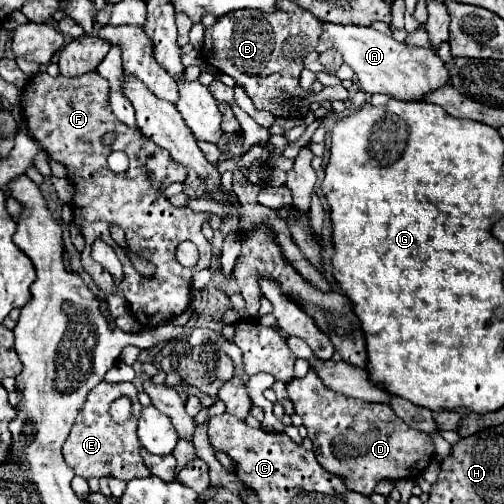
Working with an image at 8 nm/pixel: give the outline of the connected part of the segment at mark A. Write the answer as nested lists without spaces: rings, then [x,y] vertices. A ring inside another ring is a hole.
[[[324,23],[324,37],[334,43],[334,49],[342,53],[344,63],[354,69],[358,83],[366,93],[386,93],[400,101],[422,101],[424,95],[448,85],[450,81],[446,65],[432,49],[408,47],[406,43],[398,43],[390,35],[378,33],[372,27],[340,27]]]

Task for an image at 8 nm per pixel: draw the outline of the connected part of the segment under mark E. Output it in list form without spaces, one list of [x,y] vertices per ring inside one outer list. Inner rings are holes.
[[[108,381],[98,383],[88,393],[86,403],[82,405],[76,417],[76,423],[72,425],[72,433],[62,447],[64,459],[74,469],[74,473],[84,479],[116,477],[122,481],[152,475],[140,459],[140,439],[136,435],[136,419],[140,417],[140,411],[142,411],[142,405],[138,403],[136,387],[132,383],[108,383]],[[118,397],[128,397],[132,401],[132,417],[126,423],[112,421],[108,413],[112,401],[116,401]]]

